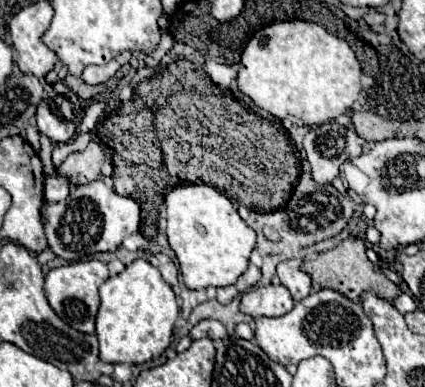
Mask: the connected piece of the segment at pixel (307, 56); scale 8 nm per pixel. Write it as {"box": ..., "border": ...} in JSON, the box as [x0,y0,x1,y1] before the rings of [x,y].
{"box":[239,21,361,125],"border":[[[279,21],[263,27],[255,33],[239,59],[239,89],[253,99],[253,103],[265,111],[269,111],[277,119],[285,119],[293,115],[301,119],[305,125],[321,125],[325,121],[333,121],[337,115],[345,113],[353,107],[361,93],[361,65],[353,53],[353,49],[333,33],[325,31],[321,25],[311,21]]]}

